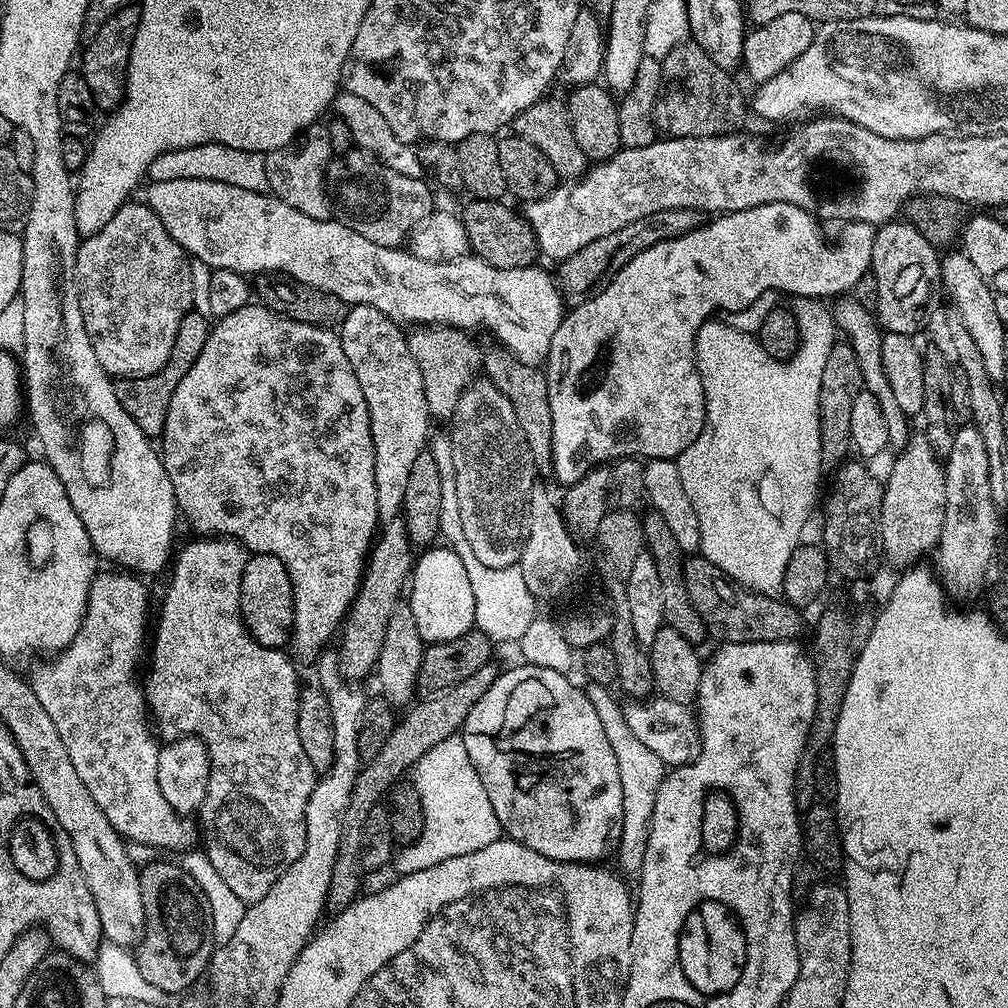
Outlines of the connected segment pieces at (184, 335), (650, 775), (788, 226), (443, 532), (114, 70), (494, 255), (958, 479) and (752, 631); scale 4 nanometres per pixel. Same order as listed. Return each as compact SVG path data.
M190 311L182 318L182 326L178 326L178 338L174 338L174 350L162 371L152 376L134 376L120 378L115 381L118 402L122 402L122 410L138 422L138 430L149 438L160 438L166 426L166 410L170 410L170 398L174 398L174 390L178 390L178 382L186 378L186 370L198 362L198 354L202 354L202 346L206 346L206 338L210 331L209 317Z
M620 744L620 748L613 748L614 758L618 758L618 778L622 778L622 834L620 844L616 847L614 860L617 860L619 871L625 877L639 877L642 862L646 858L646 842L650 838L650 822L654 814L654 798L658 798L658 786L662 786L666 775L666 766L654 750L646 750L642 744Z
M774 202L754 206L750 210L738 210L727 214L717 215L709 219L709 222L701 223L700 227L692 232L682 234L678 238L670 238L666 242L658 242L650 246L650 250L642 250L638 258L630 258L622 270L618 270L611 282L603 288L593 291L591 298L586 302L575 305L565 315L564 320L558 326L554 338L550 342L550 354L546 361L546 375L548 377L548 393L550 394L550 422L552 423L552 471L551 475L561 486L567 486L578 482L591 468L599 468L609 462L615 462L621 458L647 458L648 460L675 460L684 453L702 434L704 419L706 418L706 398L700 371L696 365L696 335L698 330L707 320L713 319L719 308L724 308L725 313L737 312L739 308L750 306L754 298L758 298L767 292L778 292L792 296L804 296L803 298L825 298L824 296L836 296L848 294L853 291L855 284L872 267L872 255L874 254L874 238L876 228L870 224L852 224L844 232L840 244L831 248L824 241L820 233L821 225L811 212L802 210L798 206L790 206L786 202Z
M433 435L430 440L430 451L434 454L434 462L438 462L438 474L442 477L442 514L440 515L440 536L445 540L447 547L453 548L462 558L462 566L466 566L466 574L470 574L470 586L474 586L474 606L480 604L480 608L538 608L538 601L535 596L530 594L526 586L526 578L522 578L519 567L511 568L487 568L482 566L474 558L474 550L470 547L470 542L466 542L466 533L460 525L460 515L458 514L458 482L454 482L454 446L452 445L451 435Z
M130 2L126 7L119 8L114 14L110 14L110 18L106 18L106 22L102 22L98 34L87 37L86 43L83 45L82 55L78 60L78 71L81 76L86 78L86 86L90 86L96 107L101 113L115 112L116 107L124 100L130 50L134 46L134 34L138 34L139 21L140 5Z
M469 199L462 211L462 219L468 235L468 247L480 259L502 270L530 268L537 263L540 247L528 221L519 211L507 208L500 200Z
M968 426L957 427L954 446L943 461L946 522L942 524L942 538L934 553L934 561L940 567L938 579L953 601L964 600L983 586L988 567L996 556L996 535L1000 532L1000 524L996 521L998 509L990 494L990 461L986 445L979 429L964 427Z
M692 554L684 562L684 581L686 592L694 602L694 610L702 618L707 635L717 636L717 641L726 644L742 642L778 642L779 640L796 640L804 628L801 609L776 596L764 596L737 584L726 575L714 562L699 554Z

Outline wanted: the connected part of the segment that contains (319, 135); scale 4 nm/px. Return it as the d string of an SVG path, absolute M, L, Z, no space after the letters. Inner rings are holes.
M323 123L311 124L286 146L267 153L266 178L271 195L282 197L294 210L310 214L310 218L330 220L334 216L334 204L326 187L328 161L334 153L330 146L330 134Z

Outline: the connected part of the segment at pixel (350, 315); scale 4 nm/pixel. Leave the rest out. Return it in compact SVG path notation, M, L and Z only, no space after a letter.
M351 305L343 324L339 325L338 335L342 342L342 350L346 350L346 358L350 358L350 366L354 366L354 374L358 374L362 394L366 394L374 442L374 490L378 494L378 514L381 518L399 516L406 498L406 481L410 479L410 466L414 466L418 454L426 451L430 440L430 417L426 406L426 390L422 386L422 370L418 370L418 362L414 362L414 354L410 354L408 338L401 325L386 318L386 314L382 314L382 310L374 306Z

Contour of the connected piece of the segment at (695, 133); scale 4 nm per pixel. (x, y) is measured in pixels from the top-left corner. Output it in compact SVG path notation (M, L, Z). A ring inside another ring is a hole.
M694 42L674 46L660 65L662 82L660 97L656 100L656 126L665 137L706 138L707 136L731 136L739 133L744 124L746 96L740 93L732 81L733 73L718 66L706 50Z

